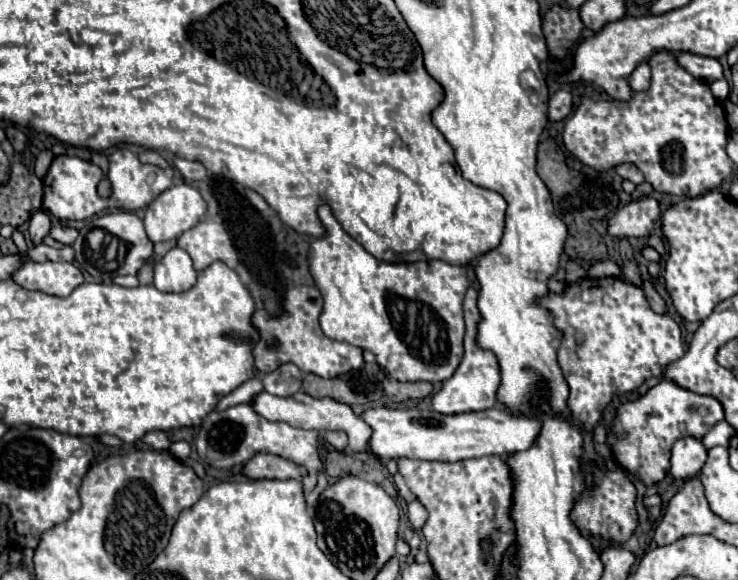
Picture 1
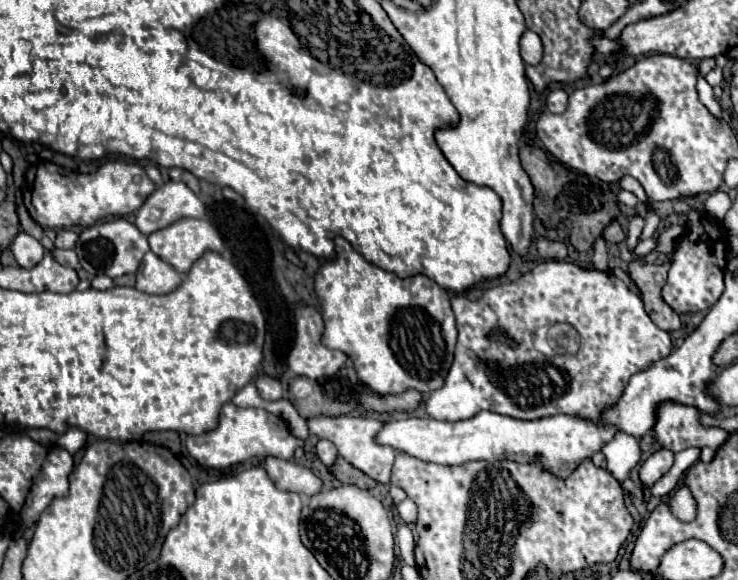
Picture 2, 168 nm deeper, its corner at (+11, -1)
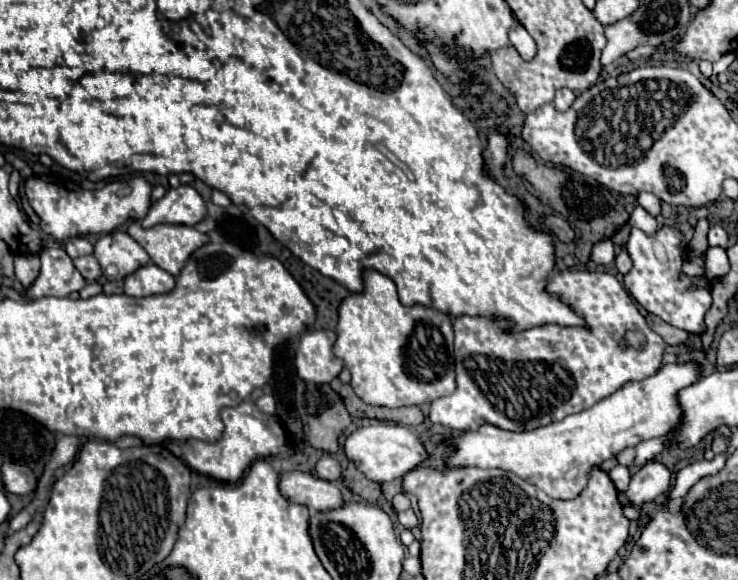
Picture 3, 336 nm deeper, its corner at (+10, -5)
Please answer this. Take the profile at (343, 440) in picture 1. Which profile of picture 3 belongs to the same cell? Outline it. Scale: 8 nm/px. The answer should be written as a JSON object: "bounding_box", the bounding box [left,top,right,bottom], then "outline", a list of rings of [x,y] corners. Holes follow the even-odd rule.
{"bounding_box":[316,454,340,480],"outline":[[[324,454],[318,462],[316,462],[316,474],[322,480],[338,480],[340,478],[340,464],[336,462],[336,458],[332,454]]]}

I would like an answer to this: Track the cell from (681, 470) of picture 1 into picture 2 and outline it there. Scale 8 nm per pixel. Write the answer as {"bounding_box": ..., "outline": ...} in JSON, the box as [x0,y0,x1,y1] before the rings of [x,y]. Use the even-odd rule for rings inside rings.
{"bounding_box":[639,450,673,488],"outline":[[[659,450],[655,454],[651,454],[639,470],[639,480],[645,488],[651,488],[663,474],[667,474],[673,466],[673,452],[671,450]]]}

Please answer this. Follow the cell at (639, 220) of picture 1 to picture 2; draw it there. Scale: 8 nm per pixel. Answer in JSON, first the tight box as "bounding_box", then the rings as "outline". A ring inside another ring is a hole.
{"bounding_box":[627,216,643,252],"outline":[[[633,216],[627,222],[627,250],[633,252],[637,242],[641,240],[641,230],[643,230],[643,218],[641,216]]]}

